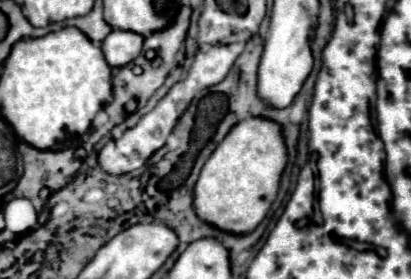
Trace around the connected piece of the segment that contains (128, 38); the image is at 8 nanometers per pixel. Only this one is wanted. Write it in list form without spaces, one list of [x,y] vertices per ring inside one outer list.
[[[112,30],[102,40],[102,52],[110,66],[120,68],[120,66],[136,60],[142,54],[142,44],[144,44],[144,38],[138,36],[136,32]]]

